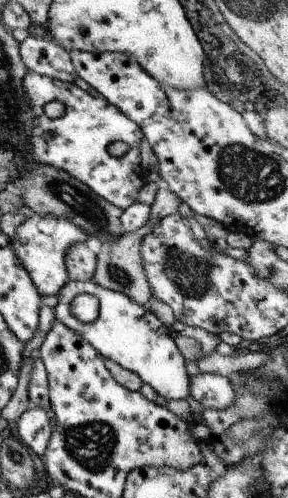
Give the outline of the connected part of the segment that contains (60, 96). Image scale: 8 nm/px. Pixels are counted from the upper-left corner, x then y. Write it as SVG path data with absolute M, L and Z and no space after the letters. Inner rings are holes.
M27 71L22 87L35 121L28 141L28 155L36 163L53 165L54 169L63 171L121 211L136 203L139 190L147 183L146 169L138 153L138 144L143 138L140 128L103 97L93 97L74 84ZM52 100L61 102L65 109L58 119L48 119L43 113L43 106ZM115 141L129 146L122 157L111 157L107 153L107 146Z

